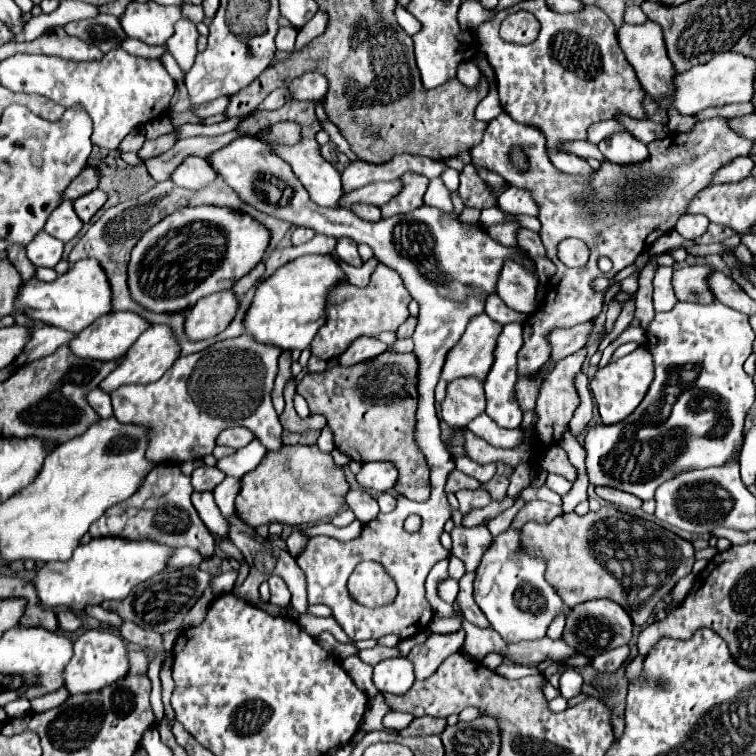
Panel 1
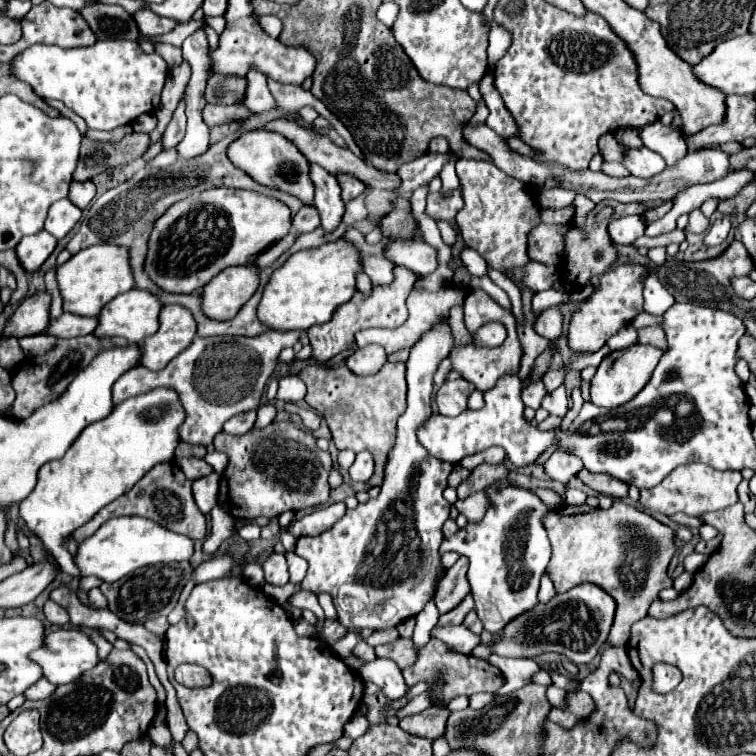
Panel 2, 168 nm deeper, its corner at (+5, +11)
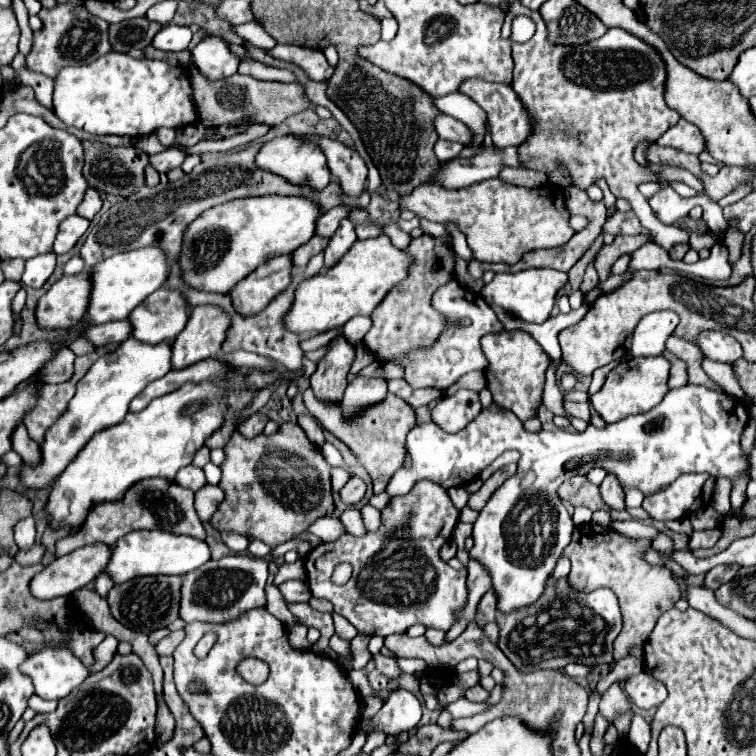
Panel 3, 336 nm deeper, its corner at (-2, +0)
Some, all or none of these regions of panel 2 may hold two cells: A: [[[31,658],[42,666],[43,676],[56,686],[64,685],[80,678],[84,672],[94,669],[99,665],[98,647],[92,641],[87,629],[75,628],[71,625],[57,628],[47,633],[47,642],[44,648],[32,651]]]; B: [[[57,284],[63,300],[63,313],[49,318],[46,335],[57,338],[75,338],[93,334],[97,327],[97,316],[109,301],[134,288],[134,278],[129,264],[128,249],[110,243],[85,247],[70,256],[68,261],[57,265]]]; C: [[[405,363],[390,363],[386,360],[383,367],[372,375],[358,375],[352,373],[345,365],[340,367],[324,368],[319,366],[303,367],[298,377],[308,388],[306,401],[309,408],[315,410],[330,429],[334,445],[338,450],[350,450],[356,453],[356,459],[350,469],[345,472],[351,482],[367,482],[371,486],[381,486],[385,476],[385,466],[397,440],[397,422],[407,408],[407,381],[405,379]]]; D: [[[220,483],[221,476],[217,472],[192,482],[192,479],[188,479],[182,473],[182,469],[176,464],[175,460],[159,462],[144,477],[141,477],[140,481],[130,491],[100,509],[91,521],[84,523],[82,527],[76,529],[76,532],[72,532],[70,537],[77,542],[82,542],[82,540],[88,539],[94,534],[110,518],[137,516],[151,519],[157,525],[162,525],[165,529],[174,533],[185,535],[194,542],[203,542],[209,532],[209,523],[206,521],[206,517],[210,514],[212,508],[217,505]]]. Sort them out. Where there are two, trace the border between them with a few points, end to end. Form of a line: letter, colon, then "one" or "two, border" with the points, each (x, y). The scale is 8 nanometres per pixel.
A: one
B: two, border (63, 312), (67, 311), (82, 316), (96, 317)
C: two, border (356, 454), (361, 450), (366, 450), (374, 458), (372, 475), (366, 481)
D: two, border (193, 482), (190, 487), (195, 505), (206, 516)

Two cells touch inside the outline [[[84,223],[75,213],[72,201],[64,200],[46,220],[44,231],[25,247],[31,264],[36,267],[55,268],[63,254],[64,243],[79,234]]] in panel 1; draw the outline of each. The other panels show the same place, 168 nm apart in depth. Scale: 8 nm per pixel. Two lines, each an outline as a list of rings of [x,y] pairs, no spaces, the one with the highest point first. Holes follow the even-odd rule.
[[[64,200],[46,220],[44,231],[53,238],[67,243],[79,234],[83,225],[84,223],[73,209],[72,201]]]
[[[42,231],[25,247],[31,264],[36,267],[55,268],[63,254],[64,242]]]

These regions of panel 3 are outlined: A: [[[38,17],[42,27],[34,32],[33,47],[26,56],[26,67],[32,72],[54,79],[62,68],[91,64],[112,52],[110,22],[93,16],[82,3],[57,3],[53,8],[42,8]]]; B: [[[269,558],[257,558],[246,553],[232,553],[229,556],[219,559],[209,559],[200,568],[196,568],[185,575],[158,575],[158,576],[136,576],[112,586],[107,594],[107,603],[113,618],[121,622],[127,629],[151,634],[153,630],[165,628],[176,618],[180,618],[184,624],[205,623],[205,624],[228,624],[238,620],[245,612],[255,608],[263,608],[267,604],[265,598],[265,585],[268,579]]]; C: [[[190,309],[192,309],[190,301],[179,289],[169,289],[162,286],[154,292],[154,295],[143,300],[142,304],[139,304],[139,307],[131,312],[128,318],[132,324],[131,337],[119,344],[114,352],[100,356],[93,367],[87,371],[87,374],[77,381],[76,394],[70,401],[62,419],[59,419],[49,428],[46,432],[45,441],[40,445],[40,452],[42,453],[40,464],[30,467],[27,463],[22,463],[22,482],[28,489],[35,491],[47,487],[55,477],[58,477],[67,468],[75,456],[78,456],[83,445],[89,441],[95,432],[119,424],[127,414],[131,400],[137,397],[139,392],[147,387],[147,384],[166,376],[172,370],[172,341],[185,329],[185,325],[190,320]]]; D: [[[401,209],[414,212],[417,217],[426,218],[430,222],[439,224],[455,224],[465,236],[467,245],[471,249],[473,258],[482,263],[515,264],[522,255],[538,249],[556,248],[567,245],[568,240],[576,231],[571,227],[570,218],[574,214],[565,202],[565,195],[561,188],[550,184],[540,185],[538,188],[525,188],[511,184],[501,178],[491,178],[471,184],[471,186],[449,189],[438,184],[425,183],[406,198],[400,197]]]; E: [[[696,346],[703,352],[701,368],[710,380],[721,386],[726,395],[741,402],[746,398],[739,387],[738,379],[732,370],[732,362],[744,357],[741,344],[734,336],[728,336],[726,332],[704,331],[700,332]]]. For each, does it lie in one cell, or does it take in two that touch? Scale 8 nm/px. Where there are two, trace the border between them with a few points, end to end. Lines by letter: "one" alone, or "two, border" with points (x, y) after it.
A: one
B: two, border (182, 576), (179, 585), (178, 616)
C: two, border (132, 335), (146, 343), (157, 343), (163, 339), (171, 341)
D: one
E: two, border (704, 357), (718, 361), (731, 363)

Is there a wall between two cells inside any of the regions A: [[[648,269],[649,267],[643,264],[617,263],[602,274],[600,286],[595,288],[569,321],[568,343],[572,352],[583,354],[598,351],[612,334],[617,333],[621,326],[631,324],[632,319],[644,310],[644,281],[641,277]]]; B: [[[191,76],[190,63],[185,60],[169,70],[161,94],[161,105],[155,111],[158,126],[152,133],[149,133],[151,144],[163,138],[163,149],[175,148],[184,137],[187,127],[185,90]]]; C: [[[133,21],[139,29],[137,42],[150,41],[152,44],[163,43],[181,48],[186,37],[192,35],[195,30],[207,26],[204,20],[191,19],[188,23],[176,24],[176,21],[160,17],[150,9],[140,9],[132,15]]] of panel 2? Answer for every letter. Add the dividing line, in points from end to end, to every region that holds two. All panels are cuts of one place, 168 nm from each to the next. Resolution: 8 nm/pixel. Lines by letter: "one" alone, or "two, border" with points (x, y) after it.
A: one
B: two, border (185, 92), (180, 97), (171, 118), (165, 126), (162, 134), (163, 137)
C: two, border (176, 25), (162, 34), (139, 36)

